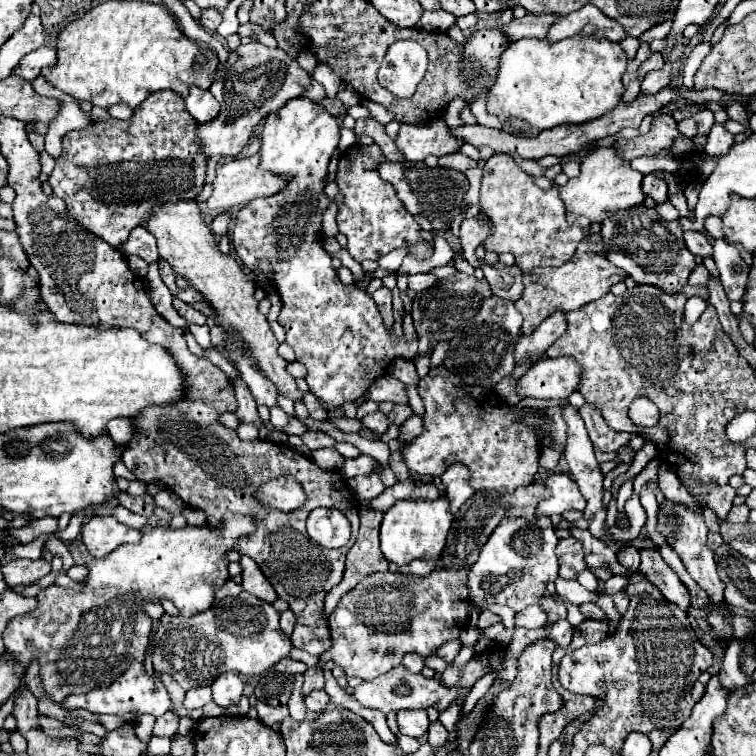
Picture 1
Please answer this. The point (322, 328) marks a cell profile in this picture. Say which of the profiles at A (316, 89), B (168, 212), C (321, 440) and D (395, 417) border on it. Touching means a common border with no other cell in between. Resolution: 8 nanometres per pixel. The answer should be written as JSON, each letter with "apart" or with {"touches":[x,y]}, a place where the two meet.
{"A":{"touches":[309,99]},"B":{"touches":[241,263]},"C":"apart","D":"apart"}

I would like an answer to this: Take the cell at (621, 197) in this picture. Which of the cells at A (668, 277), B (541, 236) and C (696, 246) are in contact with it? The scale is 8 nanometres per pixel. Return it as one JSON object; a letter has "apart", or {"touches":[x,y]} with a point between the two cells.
{"A":{"touches":[620,208]},"B":{"touches":[564,211]},"C":"apart"}

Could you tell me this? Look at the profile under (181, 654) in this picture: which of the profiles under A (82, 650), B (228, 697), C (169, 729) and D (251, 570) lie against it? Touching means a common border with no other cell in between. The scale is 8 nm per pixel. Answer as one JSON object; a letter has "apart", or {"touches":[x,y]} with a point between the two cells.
{"A":{"touches":[199,612]},"B":{"touches":[224,674]},"C":"apart","D":{"touches":[257,596]}}

